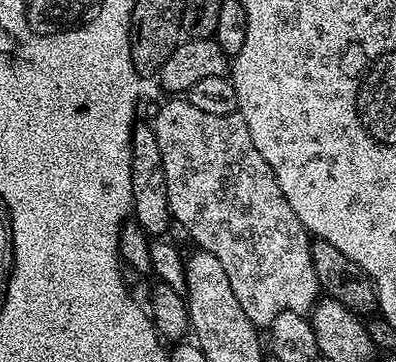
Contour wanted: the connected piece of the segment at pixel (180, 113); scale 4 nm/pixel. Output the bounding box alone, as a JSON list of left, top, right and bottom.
[153,97,321,328]

